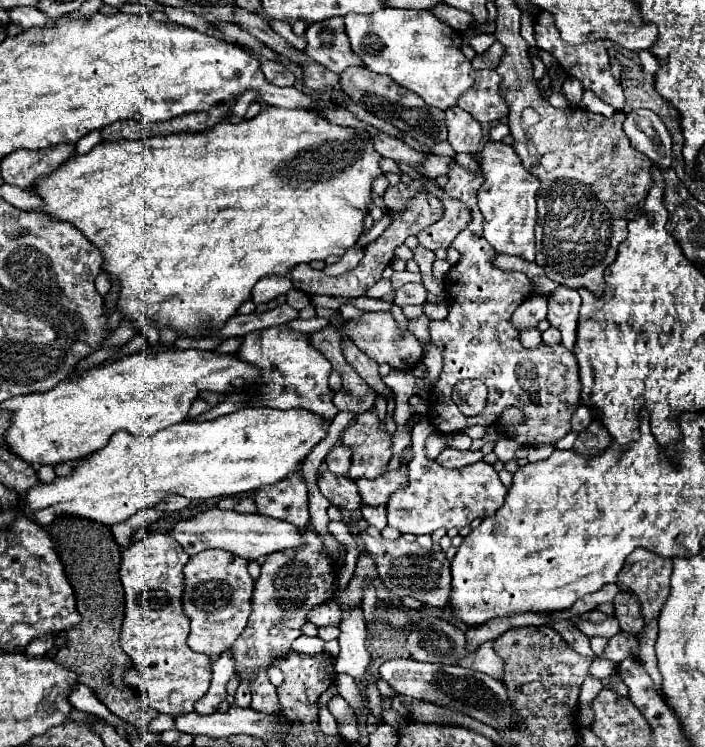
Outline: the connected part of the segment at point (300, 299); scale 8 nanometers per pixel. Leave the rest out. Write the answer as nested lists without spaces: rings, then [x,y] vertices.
[[[292,288],[287,294],[287,303],[299,311],[309,305],[309,296]]]

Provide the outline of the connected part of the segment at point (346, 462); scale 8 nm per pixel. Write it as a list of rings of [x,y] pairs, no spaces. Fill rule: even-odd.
[[[337,444],[325,458],[329,470],[337,476],[345,476],[347,470],[351,468],[351,456],[353,456],[353,448],[345,446],[345,444]]]

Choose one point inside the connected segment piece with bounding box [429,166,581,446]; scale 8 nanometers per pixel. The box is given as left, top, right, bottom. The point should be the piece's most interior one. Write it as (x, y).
(544, 383)

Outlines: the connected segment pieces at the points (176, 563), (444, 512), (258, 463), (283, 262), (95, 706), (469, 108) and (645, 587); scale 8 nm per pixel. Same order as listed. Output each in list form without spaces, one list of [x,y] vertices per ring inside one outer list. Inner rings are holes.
[[[150,532],[147,535],[123,554],[125,626],[121,630],[121,648],[143,676],[141,688],[147,694],[149,706],[163,714],[181,716],[191,712],[195,700],[209,690],[213,660],[187,646],[189,618],[183,610],[181,596],[185,588],[183,566],[189,562],[189,556],[171,534]]]
[[[423,420],[411,432],[413,456],[407,466],[409,482],[401,486],[387,502],[389,526],[399,532],[411,532],[419,536],[433,534],[439,528],[461,530],[463,526],[469,526],[477,516],[493,516],[503,506],[503,500],[507,496],[507,488],[501,484],[497,470],[483,460],[455,470],[443,468],[435,460],[429,460],[425,456],[427,426],[431,426],[431,422]]]
[[[247,406],[233,414],[219,416],[207,422],[185,420],[177,426],[159,430],[149,438],[133,436],[129,432],[117,432],[105,448],[91,454],[91,458],[73,468],[69,476],[57,478],[53,484],[41,484],[29,490],[23,502],[23,512],[27,514],[27,518],[39,522],[41,526],[45,526],[45,522],[53,522],[57,514],[81,514],[81,518],[93,518],[95,522],[105,522],[107,526],[113,526],[125,522],[143,508],[153,508],[169,494],[179,494],[189,500],[207,500],[217,496],[253,492],[261,486],[273,486],[285,480],[289,474],[297,472],[307,454],[327,436],[329,426],[329,420],[303,408],[277,410]]]
[[[311,94],[315,98],[313,108],[265,108],[251,120],[241,120],[239,124],[217,124],[205,132],[177,132],[167,136],[151,136],[145,140],[117,140],[117,142],[99,142],[89,154],[83,156],[71,156],[67,162],[63,162],[53,174],[37,182],[37,194],[45,198],[43,212],[51,214],[57,220],[67,220],[73,226],[81,228],[83,234],[101,248],[103,252],[103,268],[111,274],[111,278],[117,278],[121,282],[119,292],[119,308],[123,316],[133,318],[137,326],[145,332],[149,328],[149,322],[155,320],[157,328],[171,326],[177,334],[199,334],[197,328],[207,326],[221,326],[225,318],[231,318],[235,310],[251,298],[251,288],[257,284],[257,280],[265,276],[285,276],[295,264],[307,264],[313,260],[325,260],[327,256],[343,256],[349,246],[357,242],[357,238],[363,234],[363,222],[369,214],[369,204],[373,202],[373,180],[379,176],[385,176],[385,172],[379,166],[381,154],[373,148],[373,140],[367,130],[349,128],[331,124],[323,110],[337,106],[331,100],[325,100],[317,94]]]
[[[77,684],[77,690],[73,690],[71,694],[71,702],[77,710],[81,712],[89,712],[89,714],[97,714],[99,718],[107,720],[111,726],[123,726],[123,718],[115,716],[113,712],[107,710],[107,706],[103,702],[97,700],[97,696],[91,694],[91,690],[83,684]]]
[[[471,70],[473,86],[459,98],[457,106],[477,122],[495,122],[507,116],[507,100],[501,98],[501,76],[487,70]]]
[[[637,548],[637,550],[633,550],[631,556],[627,556],[627,562],[625,562],[623,570],[619,572],[617,586],[619,586],[619,592],[623,596],[633,596],[633,598],[639,600],[641,614],[643,614],[645,622],[651,622],[651,620],[659,618],[661,608],[663,608],[663,604],[669,596],[671,570],[673,570],[671,558],[663,558],[663,556],[659,556],[659,554],[655,554],[647,548]]]

